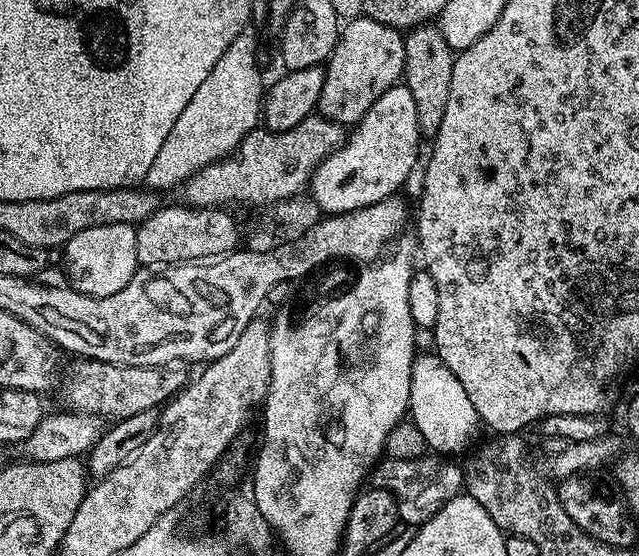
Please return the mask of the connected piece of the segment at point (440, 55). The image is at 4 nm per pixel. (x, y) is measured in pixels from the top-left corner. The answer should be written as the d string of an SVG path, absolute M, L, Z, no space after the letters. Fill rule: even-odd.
M437 24L413 27L405 35L405 40L402 82L411 92L412 100L416 101L417 123L420 124L421 132L430 138L438 133L443 122L456 54L444 40Z

